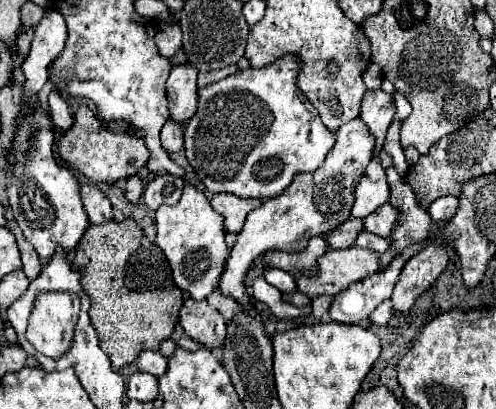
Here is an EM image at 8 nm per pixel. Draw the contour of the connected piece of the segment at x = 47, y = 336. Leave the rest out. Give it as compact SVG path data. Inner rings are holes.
M39 294L29 318L27 340L41 354L57 360L71 348L77 316L79 316L79 298L75 298L73 294Z

